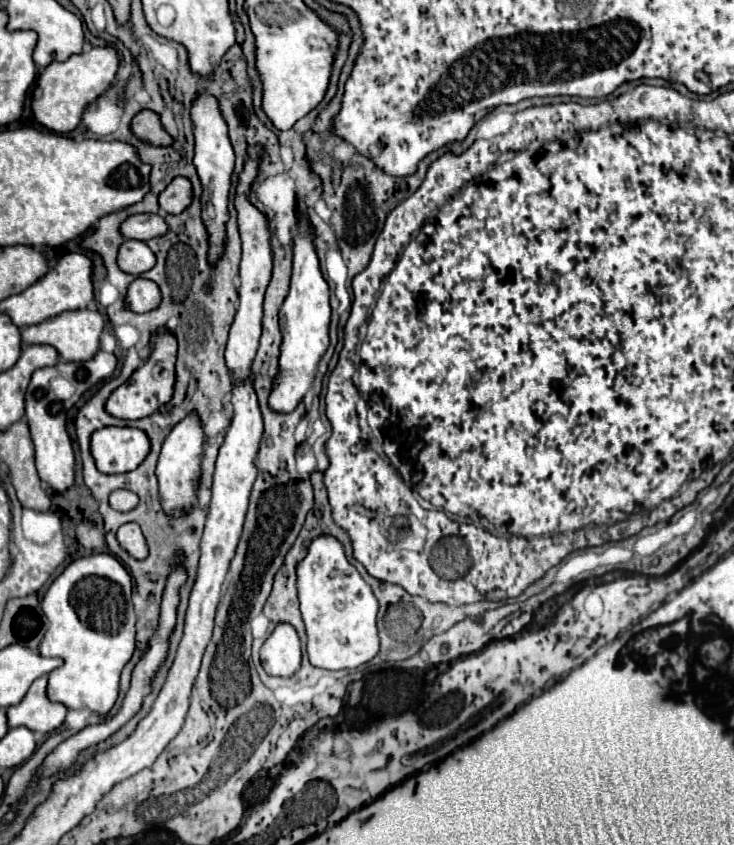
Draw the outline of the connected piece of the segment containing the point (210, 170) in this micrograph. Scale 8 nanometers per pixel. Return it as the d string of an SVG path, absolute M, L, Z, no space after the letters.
M198 94L190 108L192 124L194 124L194 140L196 154L194 166L202 180L202 220L210 232L210 262L214 262L222 254L224 240L224 224L228 220L228 194L230 194L230 178L234 170L234 150L228 138L228 126L222 118L218 100L212 94Z

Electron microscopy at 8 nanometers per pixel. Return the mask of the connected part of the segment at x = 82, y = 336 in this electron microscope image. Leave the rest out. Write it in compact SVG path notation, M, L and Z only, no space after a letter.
M70 310L62 312L60 316L48 318L40 324L22 328L22 342L24 344L50 344L58 350L60 360L64 362L84 362L90 360L100 350L100 334L104 330L104 318L98 310Z

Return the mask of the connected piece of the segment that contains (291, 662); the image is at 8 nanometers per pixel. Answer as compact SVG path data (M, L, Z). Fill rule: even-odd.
M278 624L260 650L262 668L270 676L288 678L300 670L300 640L290 624Z

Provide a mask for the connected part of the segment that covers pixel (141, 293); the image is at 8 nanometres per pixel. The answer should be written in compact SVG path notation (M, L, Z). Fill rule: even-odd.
M136 278L128 288L126 302L132 312L150 312L160 306L162 294L156 282L146 278Z

